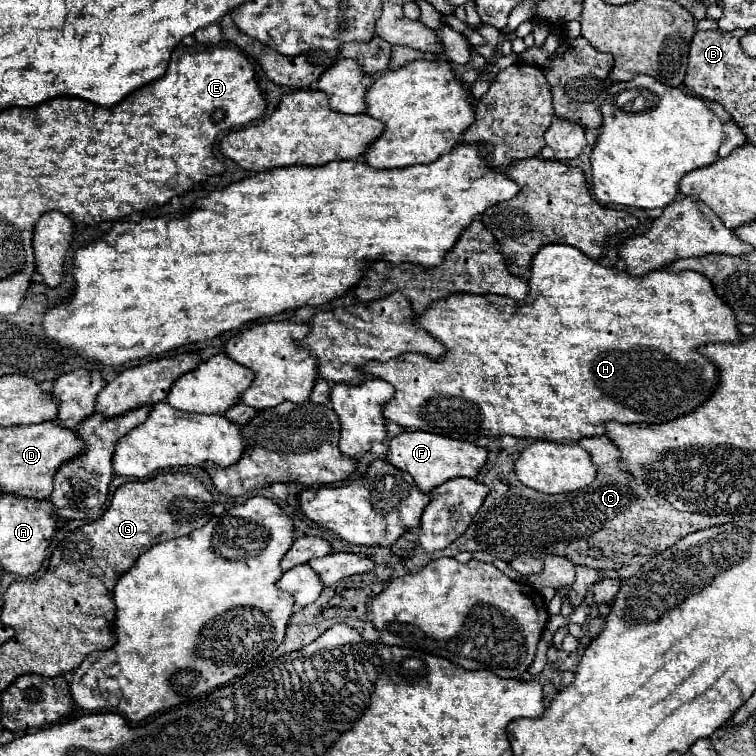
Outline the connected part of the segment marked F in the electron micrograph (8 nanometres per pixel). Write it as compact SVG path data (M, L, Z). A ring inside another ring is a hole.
M406 431L390 441L390 451L388 451L388 463L392 463L402 471L408 471L414 477L420 491L424 493L430 493L436 485L442 485L456 477L474 479L478 471L484 467L486 459L488 459L488 451L484 447L478 447L476 443L458 441L428 431Z

